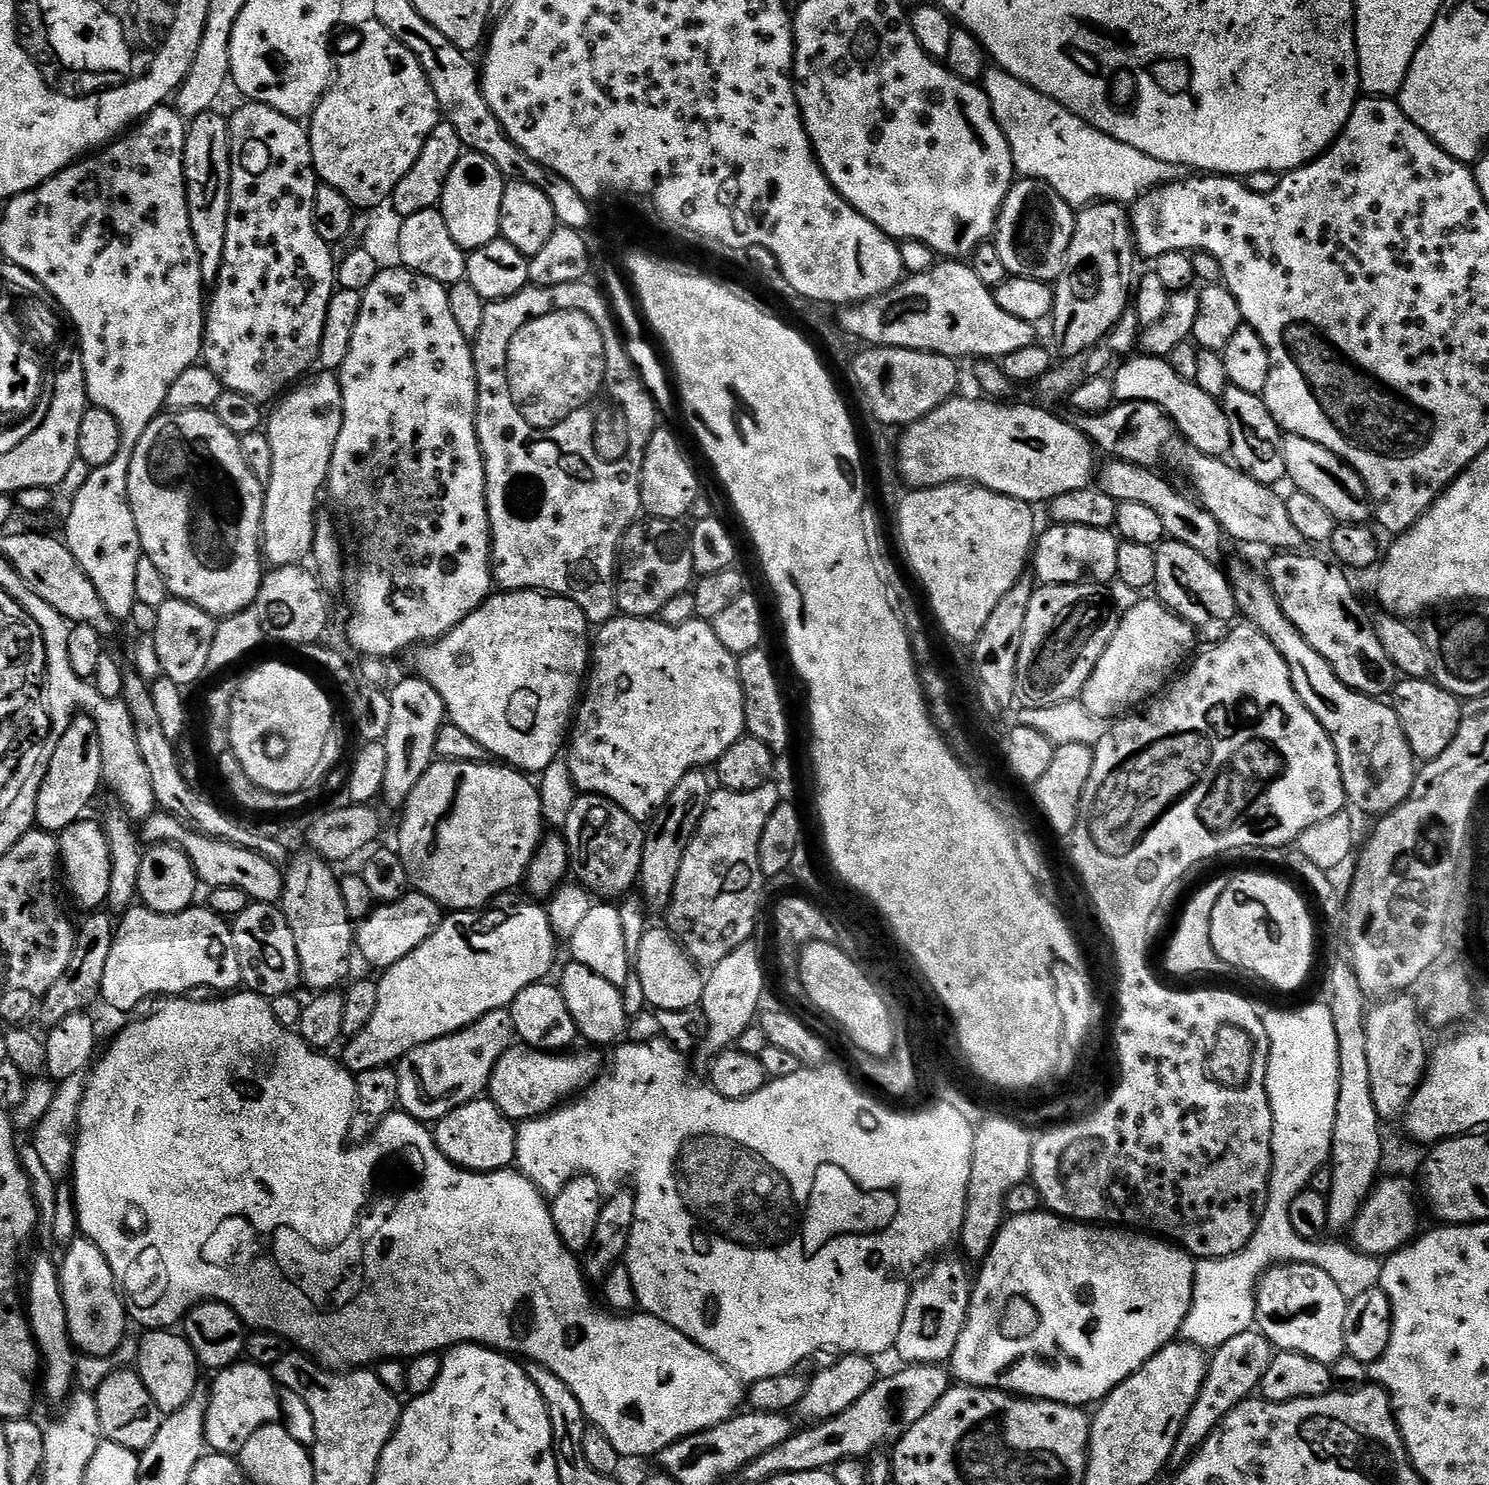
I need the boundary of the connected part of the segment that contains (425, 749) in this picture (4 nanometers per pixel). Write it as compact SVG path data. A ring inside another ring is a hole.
M419 678L404 680L390 692L390 730L382 741L386 750L386 782L382 793L390 807L399 809L408 803L408 795L418 786L422 774L434 762L436 743L440 728L446 722L444 703L430 686L430 682Z

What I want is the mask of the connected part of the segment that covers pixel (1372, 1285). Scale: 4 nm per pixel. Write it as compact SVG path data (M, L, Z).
M1327 1003L1308 1004L1305 1008L1300 1008L1297 1012L1279 1012L1276 1008L1263 1009L1260 1012L1262 1018L1262 1026L1266 1026L1266 1034L1268 1035L1268 1073L1266 1074L1266 1090L1268 1091L1268 1101L1270 1102L1270 1110L1272 1111L1272 1177L1268 1183L1268 1205L1264 1207L1262 1218L1258 1222L1256 1232L1250 1238L1250 1242L1242 1251L1234 1253L1233 1256L1223 1256L1220 1260L1200 1260L1196 1265L1196 1285L1194 1286L1194 1294L1192 1295L1192 1308L1188 1312L1188 1316L1184 1319L1184 1327L1182 1336L1187 1343L1197 1344L1205 1350L1215 1350L1220 1348L1226 1342L1230 1342L1230 1338L1235 1338L1236 1335L1249 1331L1256 1324L1256 1286L1261 1276L1268 1271L1269 1268L1277 1264L1313 1264L1322 1270L1326 1270L1326 1274L1330 1274L1330 1278L1334 1278L1334 1283L1338 1286L1338 1290L1342 1290L1342 1294L1347 1300L1359 1298L1362 1294L1366 1294L1366 1290L1374 1290L1380 1283L1381 1261L1377 1257L1370 1256L1365 1252L1359 1252L1356 1248L1345 1246L1345 1248L1331 1248L1325 1242L1313 1242L1311 1240L1297 1240L1294 1234L1294 1226L1290 1226L1290 1202L1294 1202L1294 1198L1298 1198L1298 1194L1305 1191L1309 1187L1311 1178L1319 1168L1329 1163L1332 1154L1332 1135L1334 1134L1334 1114L1338 1110L1338 1034L1334 1034L1334 1019L1331 1017L1331 1010Z

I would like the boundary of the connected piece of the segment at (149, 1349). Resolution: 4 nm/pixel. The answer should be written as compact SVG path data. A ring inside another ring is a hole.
M148 1330L143 1334L145 1336L138 1340L135 1371L139 1372L142 1382L146 1382L146 1390L150 1390L150 1398L158 1402L161 1413L182 1410L201 1383L202 1368L190 1342L176 1330Z

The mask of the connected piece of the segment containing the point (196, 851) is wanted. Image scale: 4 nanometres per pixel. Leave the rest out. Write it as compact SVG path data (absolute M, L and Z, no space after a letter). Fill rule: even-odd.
M153 812L151 817L143 821L142 836L149 845L175 844L177 848L184 849L196 872L197 881L201 885L208 884L209 889L234 886L246 893L249 901L257 904L276 904L283 897L284 872L281 865L270 862L262 854L239 848L228 840L215 840L213 836L204 836L189 828L177 816L171 816L169 812Z

